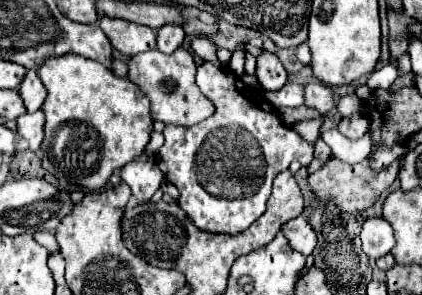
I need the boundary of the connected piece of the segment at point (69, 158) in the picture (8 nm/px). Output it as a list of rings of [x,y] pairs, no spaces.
[[[65,54],[45,60],[45,64],[39,68],[39,78],[47,88],[47,100],[43,104],[43,112],[23,114],[17,118],[17,132],[21,138],[27,140],[29,148],[33,152],[41,150],[43,168],[47,168],[55,178],[65,178],[83,190],[95,192],[101,190],[113,170],[123,168],[125,164],[133,162],[137,156],[143,154],[149,136],[153,132],[153,120],[149,114],[149,98],[139,90],[137,84],[133,84],[129,78],[115,76],[107,66],[97,64],[95,60],[87,60],[83,56]]]

